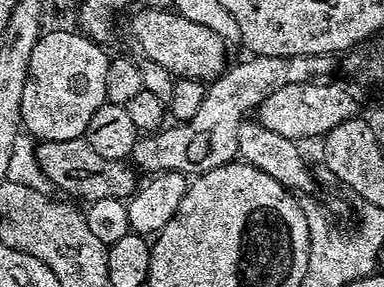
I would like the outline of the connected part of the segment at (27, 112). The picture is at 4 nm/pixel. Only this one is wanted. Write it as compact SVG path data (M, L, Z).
M75 29L40 34L37 45L33 45L33 57L29 59L29 77L25 81L25 94L21 97L23 127L36 140L69 141L86 136L89 121L93 121L93 113L97 113L97 109L101 109L107 102L105 77L109 55L103 51L106 50L100 44Z

